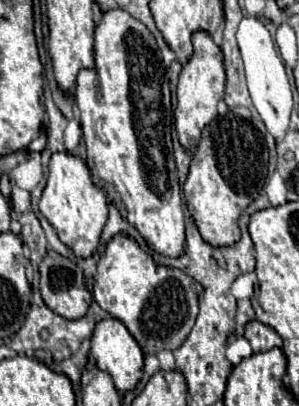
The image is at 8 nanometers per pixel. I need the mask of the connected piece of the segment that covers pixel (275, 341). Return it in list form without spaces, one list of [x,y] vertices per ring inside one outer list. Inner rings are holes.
[[[251,321],[245,327],[245,339],[251,343],[253,351],[269,351],[271,347],[281,347],[281,337],[267,325],[259,321]]]

